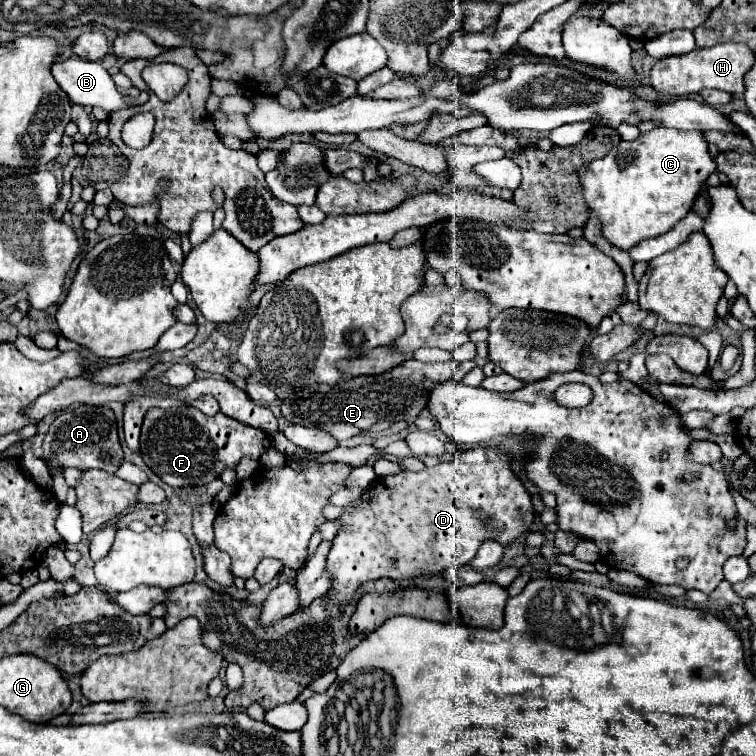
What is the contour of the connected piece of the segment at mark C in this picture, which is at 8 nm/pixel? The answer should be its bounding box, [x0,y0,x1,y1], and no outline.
[576,128,716,252]

